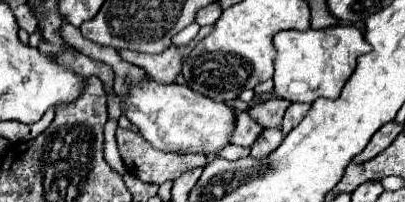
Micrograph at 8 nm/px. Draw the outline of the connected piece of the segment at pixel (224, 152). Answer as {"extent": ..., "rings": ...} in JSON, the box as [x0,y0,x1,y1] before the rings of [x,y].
{"extent":[219,144,249,160],"rings":[[[229,144],[227,148],[221,148],[221,150],[219,150],[219,156],[221,156],[221,158],[225,158],[225,160],[239,160],[239,158],[249,156],[249,148]]]}

